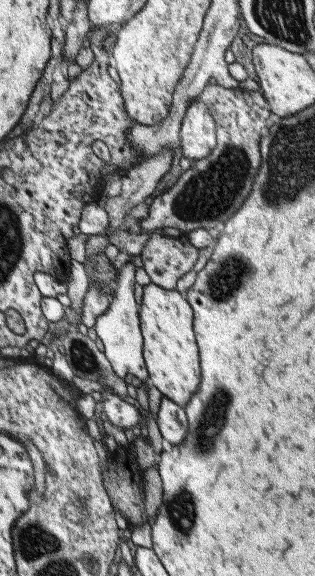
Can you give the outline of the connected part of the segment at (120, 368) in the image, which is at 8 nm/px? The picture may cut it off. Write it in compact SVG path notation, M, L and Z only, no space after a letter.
M128 262L120 265L116 282L118 288L112 293L112 301L108 309L97 317L94 329L100 341L104 344L105 356L109 359L115 374L125 380L127 373L132 373L136 379L142 381L141 388L147 390L150 386L149 373L143 356L144 338L140 327L140 304L135 298L136 265Z

